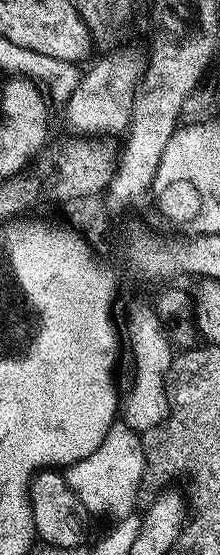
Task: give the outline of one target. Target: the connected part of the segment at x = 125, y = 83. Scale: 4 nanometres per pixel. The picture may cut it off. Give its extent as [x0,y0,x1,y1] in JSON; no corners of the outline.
[63,45,148,133]

